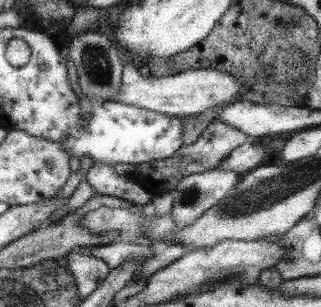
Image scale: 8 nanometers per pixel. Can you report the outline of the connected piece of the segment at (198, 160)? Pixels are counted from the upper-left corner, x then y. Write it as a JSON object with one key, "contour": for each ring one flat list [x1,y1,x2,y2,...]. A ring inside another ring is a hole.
{"contour":[[213,120,197,139,191,145,183,145,173,157,161,159,158,161,150,161,150,163,142,163,135,166,134,173,130,174,132,180,139,179,139,175,143,174,153,180,153,185,159,186,162,183,167,183,167,189,173,189,184,177,191,174,201,174,203,171,209,171,217,168,221,161,225,161,231,151,237,149,240,145,249,141,250,137,247,132,233,127,231,124,223,123,221,120]]}

